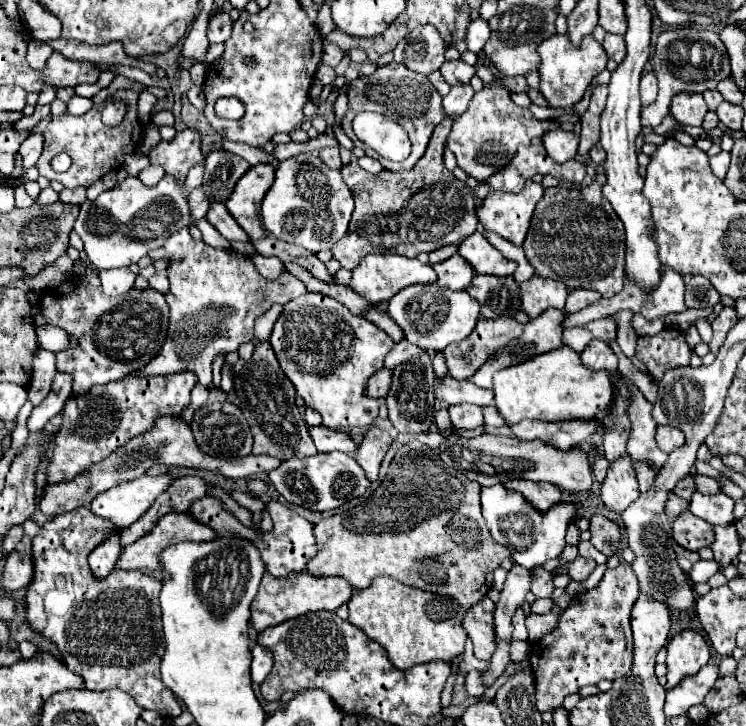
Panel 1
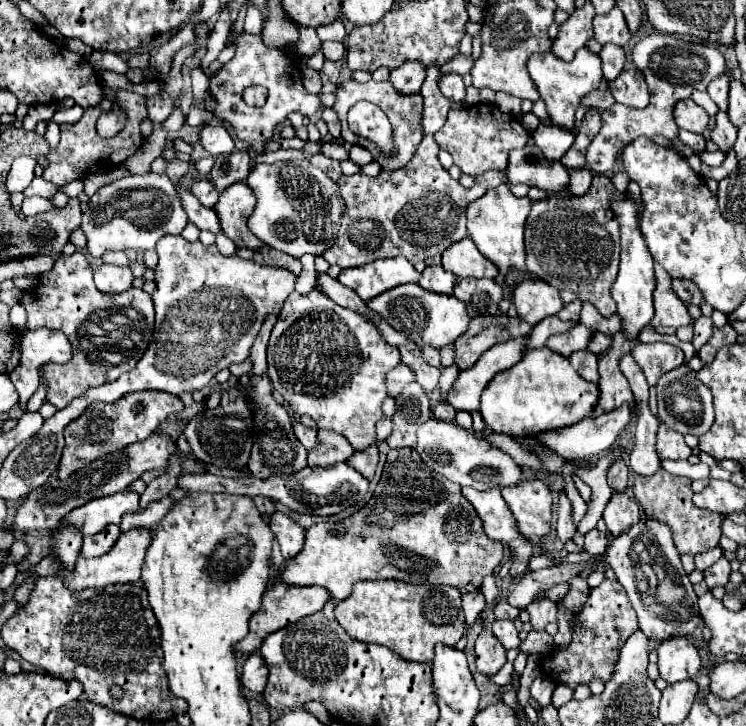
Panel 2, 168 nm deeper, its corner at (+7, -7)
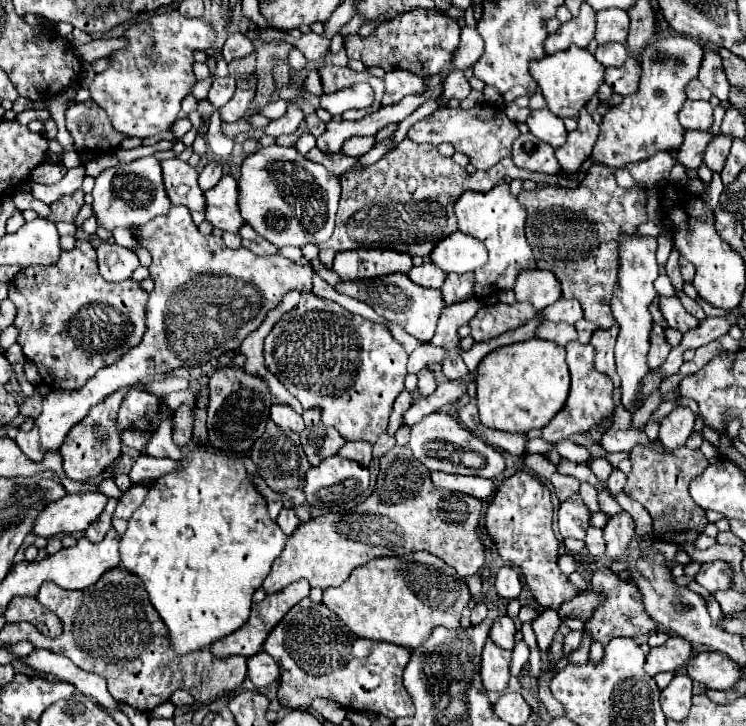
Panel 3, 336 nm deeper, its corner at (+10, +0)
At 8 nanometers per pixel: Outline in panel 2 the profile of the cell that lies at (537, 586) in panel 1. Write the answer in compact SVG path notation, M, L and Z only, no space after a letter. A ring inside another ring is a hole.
M535 598L529 606L527 612L531 614L531 626L533 630L543 630L549 622L555 622L555 602L551 602L549 598Z

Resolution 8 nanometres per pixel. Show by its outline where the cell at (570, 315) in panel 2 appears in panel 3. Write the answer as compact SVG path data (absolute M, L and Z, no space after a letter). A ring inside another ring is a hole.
M562 297L562 299L558 299L558 303L552 303L550 307L546 307L542 311L542 315L544 315L544 319L554 321L554 323L564 321L564 323L574 325L576 321L582 319L582 307L574 299L564 299Z

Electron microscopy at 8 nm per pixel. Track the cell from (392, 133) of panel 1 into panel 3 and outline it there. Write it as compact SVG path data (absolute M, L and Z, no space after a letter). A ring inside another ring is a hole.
M358 83L358 85L346 87L338 93L320 97L322 107L332 115L342 113L346 109L366 109L372 105L372 101L374 101L374 91L368 83Z

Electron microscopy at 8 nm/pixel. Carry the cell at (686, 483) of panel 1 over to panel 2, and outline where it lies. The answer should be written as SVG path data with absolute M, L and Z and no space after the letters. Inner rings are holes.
M659 468L649 478L641 478L641 476L635 478L633 496L635 496L637 504L645 510L645 514L657 518L659 522L665 522L671 528L675 548L679 550L679 554L695 556L695 554L701 554L701 552L707 552L707 550L719 546L719 538L721 538L719 524L721 524L723 516L709 512L709 510L701 510L693 504L693 500L691 500L693 492L691 492L689 478L679 478L679 476L673 476L673 474L665 472L663 468Z

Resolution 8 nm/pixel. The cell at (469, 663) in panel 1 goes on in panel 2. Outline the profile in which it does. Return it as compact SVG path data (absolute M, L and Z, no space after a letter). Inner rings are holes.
M481 591L462 596L462 610L465 615L465 631L464 634L470 633L475 621L484 608L486 602Z

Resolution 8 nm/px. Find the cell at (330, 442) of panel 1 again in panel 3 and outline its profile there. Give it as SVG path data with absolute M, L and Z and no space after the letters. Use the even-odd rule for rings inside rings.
M272 405L272 411L270 411L270 417L272 421L282 427L282 429L290 429L290 431L304 431L304 421L302 417L290 407L290 405Z

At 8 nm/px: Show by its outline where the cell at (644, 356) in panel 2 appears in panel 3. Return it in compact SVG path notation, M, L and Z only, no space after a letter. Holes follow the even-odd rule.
M654 323L652 333L650 333L648 365L650 365L652 369L660 367L660 365L666 361L666 355L668 355L668 353L670 353L670 345L668 345L668 341L666 341L666 337L664 337L664 329L662 329L658 323Z

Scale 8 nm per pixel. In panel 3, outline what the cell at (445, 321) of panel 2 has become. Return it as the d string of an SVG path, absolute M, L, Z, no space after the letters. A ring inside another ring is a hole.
M382 275L382 279L356 279L356 281L340 279L336 283L336 289L342 295L354 297L358 301L364 301L376 313L380 313L388 321L400 325L406 333L410 333L412 337L420 339L422 343L428 343L434 337L436 323L438 323L440 311L444 307L444 299L440 295L440 289L418 287L416 283L410 281L408 275Z

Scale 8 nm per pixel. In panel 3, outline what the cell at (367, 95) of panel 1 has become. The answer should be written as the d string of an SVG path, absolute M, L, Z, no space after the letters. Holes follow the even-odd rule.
M320 65L318 67L318 73L320 73L320 79L322 79L322 87L324 87L324 93L336 93L344 87L350 87L354 83L368 83L374 93L376 93L376 99L372 103L370 109L364 109L364 111L346 111L346 119L348 121L356 121L360 119L362 115L366 113L374 113L380 109L380 101L382 101L382 95L384 95L384 81L378 79L378 77L372 77L370 73L362 71L362 73L356 73L348 67L336 67L336 65Z

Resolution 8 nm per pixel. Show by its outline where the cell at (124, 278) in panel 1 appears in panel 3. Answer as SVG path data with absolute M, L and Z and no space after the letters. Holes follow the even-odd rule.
M100 243L98 251L98 265L100 273L106 281L120 283L132 277L134 269L140 265L134 251L118 245L118 243Z

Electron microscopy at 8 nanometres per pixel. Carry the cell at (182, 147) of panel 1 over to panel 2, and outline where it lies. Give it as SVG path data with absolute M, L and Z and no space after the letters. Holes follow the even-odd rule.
M213 118L207 126L203 126L203 130L199 132L199 144L213 156L217 154L231 154L233 152L233 138L229 136L229 132L223 128L221 120Z

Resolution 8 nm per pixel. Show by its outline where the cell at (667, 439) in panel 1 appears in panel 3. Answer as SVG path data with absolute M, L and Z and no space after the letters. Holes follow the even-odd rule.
M676 407L670 415L662 419L660 441L666 449L676 449L686 443L694 431L694 413L688 407Z

